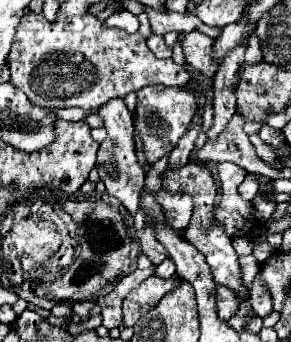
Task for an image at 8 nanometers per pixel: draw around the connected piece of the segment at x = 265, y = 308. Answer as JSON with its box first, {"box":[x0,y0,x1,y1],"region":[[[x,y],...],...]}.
{"box":[250,273,272,317],"region":[[[260,273],[256,275],[256,279],[250,287],[250,303],[252,303],[252,309],[258,317],[266,317],[272,313],[272,295],[270,295],[268,285],[260,277]]]}

